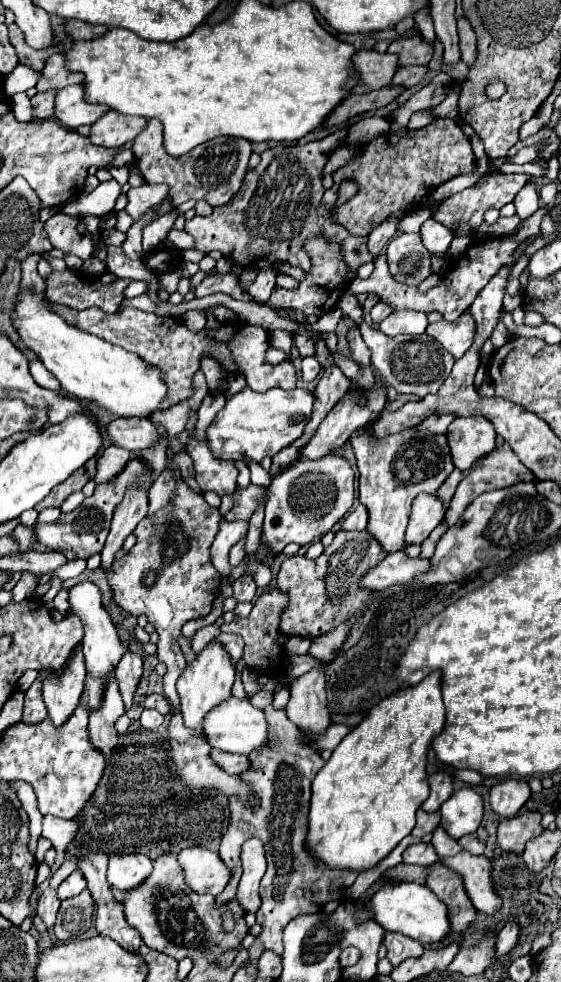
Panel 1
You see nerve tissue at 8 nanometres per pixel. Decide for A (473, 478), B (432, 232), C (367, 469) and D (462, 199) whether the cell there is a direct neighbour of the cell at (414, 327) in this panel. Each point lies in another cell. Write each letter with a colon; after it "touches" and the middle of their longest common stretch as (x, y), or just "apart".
A: apart
B: apart
C: apart
D: apart

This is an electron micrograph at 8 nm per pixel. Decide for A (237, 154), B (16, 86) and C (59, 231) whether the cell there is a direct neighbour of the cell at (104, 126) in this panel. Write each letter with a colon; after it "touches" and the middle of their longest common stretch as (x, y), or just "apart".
A: touches (141, 131)
B: apart
C: apart

